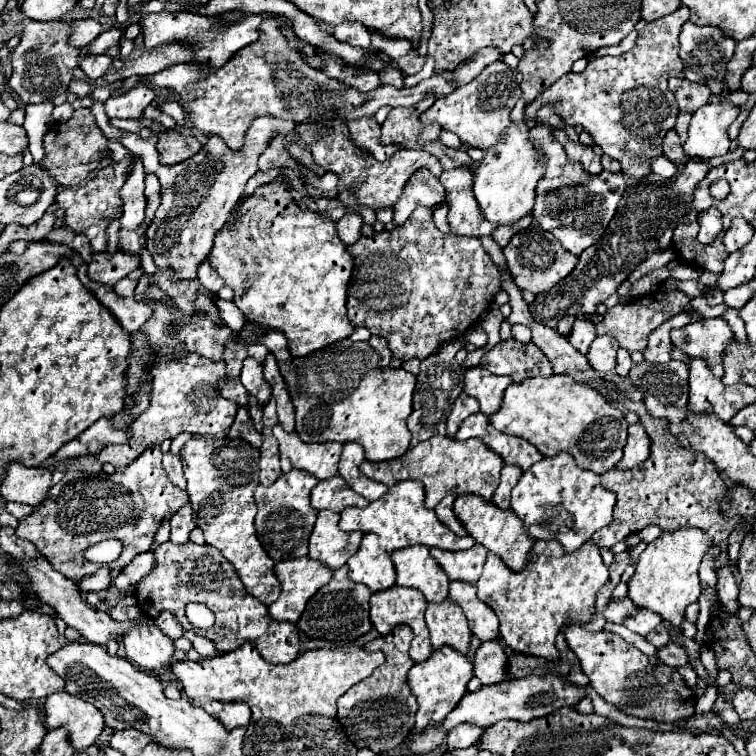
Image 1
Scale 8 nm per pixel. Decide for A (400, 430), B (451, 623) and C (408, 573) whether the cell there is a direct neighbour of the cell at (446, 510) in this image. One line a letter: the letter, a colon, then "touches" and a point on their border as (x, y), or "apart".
A: apart
B: apart
C: apart

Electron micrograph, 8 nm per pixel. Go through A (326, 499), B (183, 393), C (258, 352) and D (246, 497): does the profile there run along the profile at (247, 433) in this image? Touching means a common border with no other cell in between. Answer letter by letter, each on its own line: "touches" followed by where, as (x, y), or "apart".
A: apart
B: touches (233, 420)
C: apart
D: touches (244, 440)

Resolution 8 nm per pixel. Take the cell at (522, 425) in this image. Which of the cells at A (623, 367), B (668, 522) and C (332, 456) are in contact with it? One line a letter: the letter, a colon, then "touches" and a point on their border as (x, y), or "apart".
A: apart
B: touches (609, 470)
C: apart

